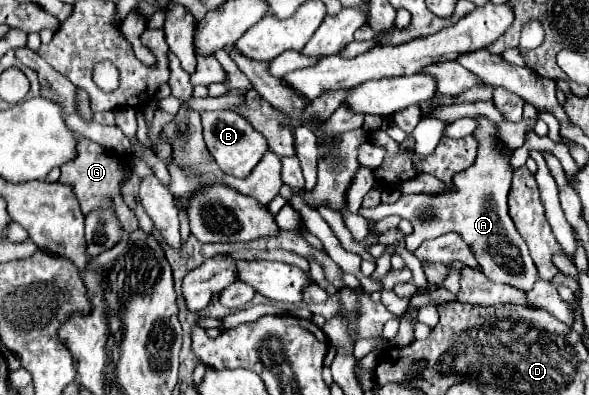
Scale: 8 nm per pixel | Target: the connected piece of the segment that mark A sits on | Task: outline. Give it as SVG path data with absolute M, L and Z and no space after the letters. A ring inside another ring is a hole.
M484 115L474 117L474 121L478 123L474 131L474 137L478 141L476 161L468 169L452 177L454 189L446 187L442 193L436 195L402 193L396 203L392 205L380 203L380 207L372 211L360 211L360 215L372 221L380 221L388 215L398 215L402 219L408 219L414 229L406 237L408 251L414 251L426 239L436 239L444 233L458 233L470 245L474 257L478 259L488 279L492 279L494 283L508 283L524 291L530 291L538 279L538 269L528 253L528 245L524 243L522 235L516 231L506 205L506 195L510 189L510 173L512 173L510 167L512 151L508 151L498 139L496 133L498 125L494 121L490 121Z

